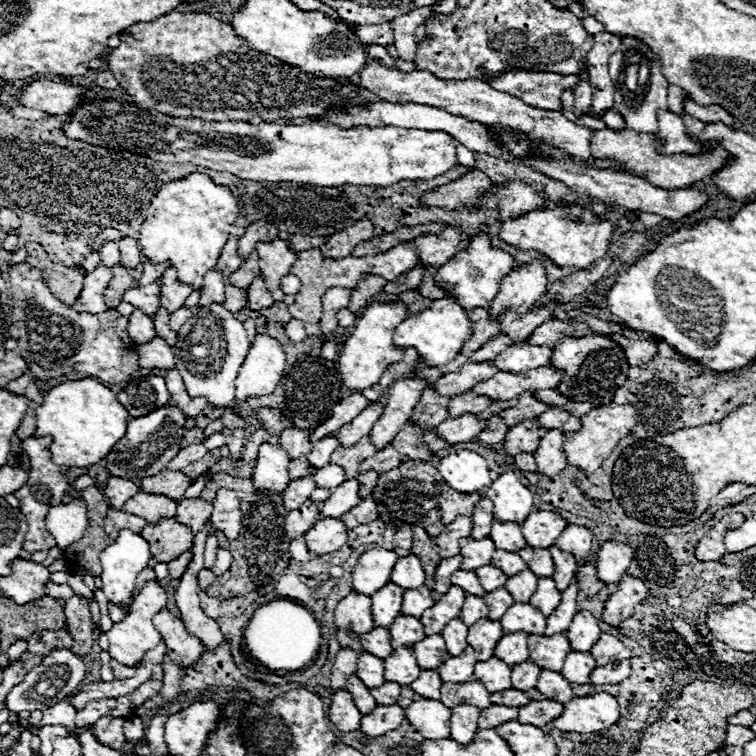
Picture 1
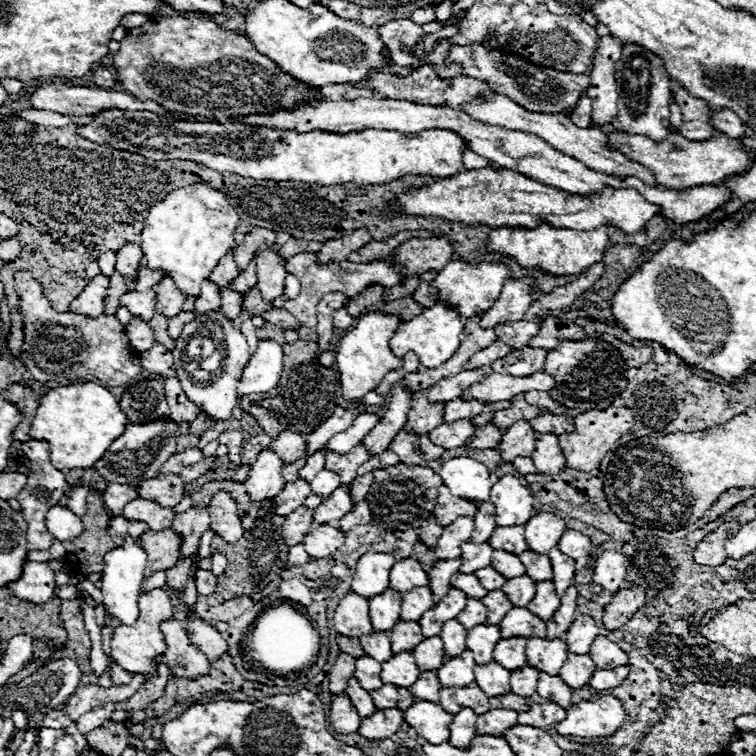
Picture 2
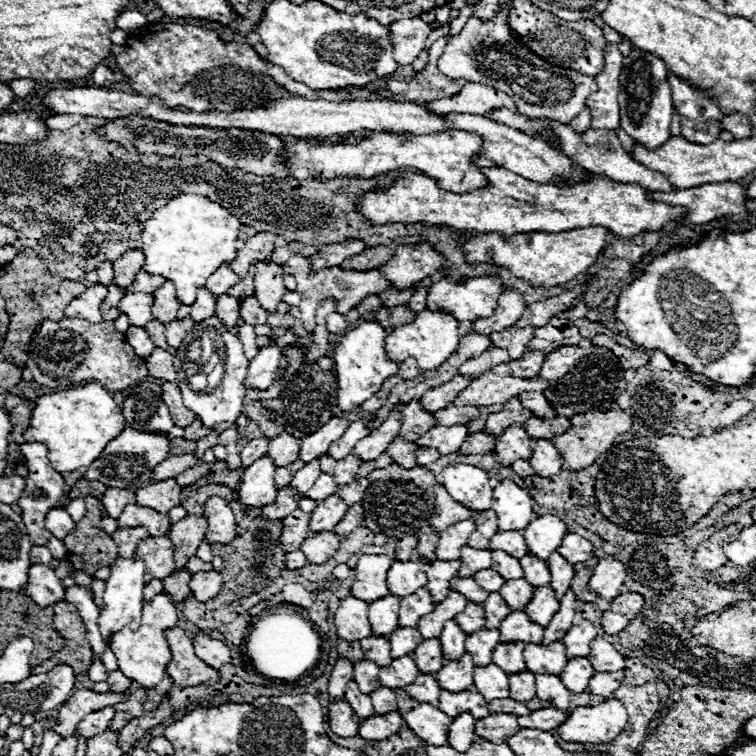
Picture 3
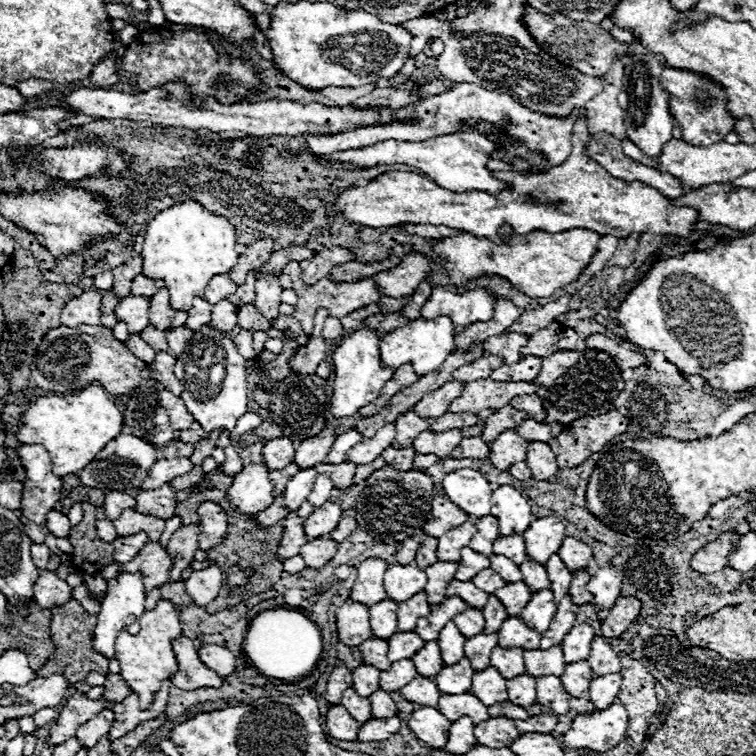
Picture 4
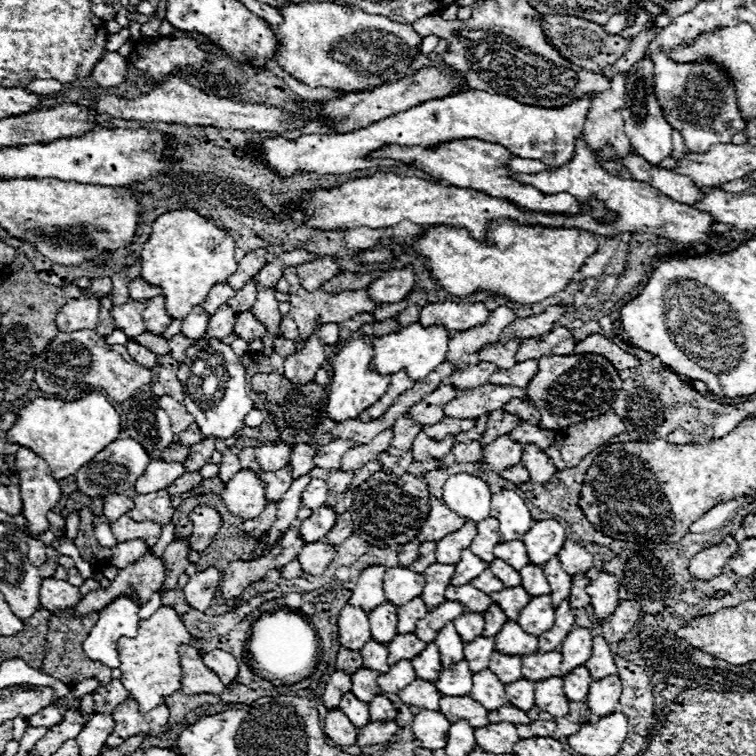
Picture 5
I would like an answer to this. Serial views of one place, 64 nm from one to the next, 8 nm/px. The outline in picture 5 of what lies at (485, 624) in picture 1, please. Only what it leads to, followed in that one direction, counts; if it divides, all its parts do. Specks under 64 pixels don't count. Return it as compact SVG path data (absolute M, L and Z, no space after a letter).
M478 636L472 642L464 642L464 660L468 660L472 672L480 672L488 668L488 660L490 654L494 652L494 646L496 646L496 638L492 636L490 638Z

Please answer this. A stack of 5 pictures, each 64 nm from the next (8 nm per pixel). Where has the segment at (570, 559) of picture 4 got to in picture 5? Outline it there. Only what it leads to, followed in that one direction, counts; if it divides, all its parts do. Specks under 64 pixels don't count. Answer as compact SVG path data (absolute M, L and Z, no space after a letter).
M566 540L558 552L558 560L564 564L564 570L574 576L576 572L586 572L592 566L592 554L578 542Z

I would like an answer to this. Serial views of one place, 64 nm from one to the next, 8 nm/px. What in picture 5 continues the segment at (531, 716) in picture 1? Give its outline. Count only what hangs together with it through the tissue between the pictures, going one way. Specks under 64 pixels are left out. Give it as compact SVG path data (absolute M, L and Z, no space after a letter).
M534 720L530 724L518 724L516 732L520 738L524 736L552 736L556 730L554 720Z

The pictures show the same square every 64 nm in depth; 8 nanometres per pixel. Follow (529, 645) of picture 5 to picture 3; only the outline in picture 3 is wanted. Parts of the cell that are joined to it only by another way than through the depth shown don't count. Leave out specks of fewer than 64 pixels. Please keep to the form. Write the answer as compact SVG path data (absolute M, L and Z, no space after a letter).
M524 610L510 612L502 624L500 624L500 642L512 642L520 640L524 644L528 642L542 642L544 626L532 622Z

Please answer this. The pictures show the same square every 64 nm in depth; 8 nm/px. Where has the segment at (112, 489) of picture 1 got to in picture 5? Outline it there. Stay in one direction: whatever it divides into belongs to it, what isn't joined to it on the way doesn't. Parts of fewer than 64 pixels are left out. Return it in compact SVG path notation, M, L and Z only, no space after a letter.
M108 494L104 496L104 516L108 522L118 520L122 514L126 514L134 506L134 500L124 494Z

